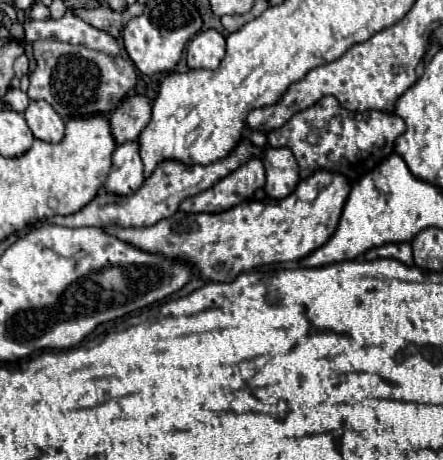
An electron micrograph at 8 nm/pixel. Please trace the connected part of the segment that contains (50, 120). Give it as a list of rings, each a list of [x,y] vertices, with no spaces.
[[[31,101],[23,115],[37,139],[51,143],[63,139],[63,129],[65,129],[63,119],[55,113],[55,109],[47,101]]]

